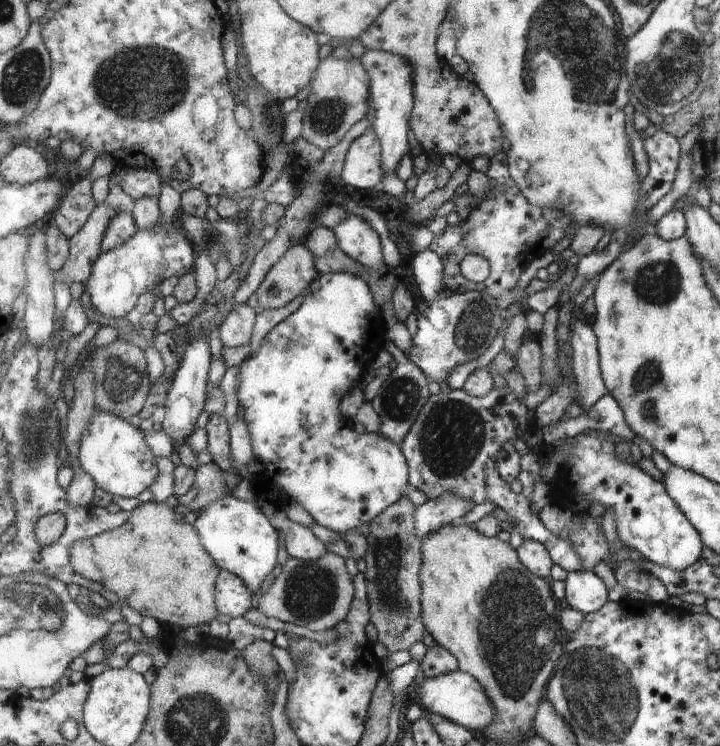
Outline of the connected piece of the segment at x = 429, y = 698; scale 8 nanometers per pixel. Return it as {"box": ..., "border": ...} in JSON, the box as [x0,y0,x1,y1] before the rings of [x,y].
{"box":[420,669,496,729],"border":[[[457,669],[436,677],[426,677],[420,685],[420,704],[425,713],[433,713],[442,716],[442,719],[453,721],[466,729],[481,729],[490,726],[496,720],[496,709],[489,698],[485,696],[480,682],[469,673]]]}

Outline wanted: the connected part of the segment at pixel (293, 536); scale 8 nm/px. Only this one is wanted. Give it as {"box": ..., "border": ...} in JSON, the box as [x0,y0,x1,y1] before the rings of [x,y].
{"box":[283,522,328,562],"border":[[[290,522],[284,528],[284,532],[286,536],[284,536],[283,544],[286,545],[288,556],[295,560],[313,562],[328,552],[326,546],[313,534],[310,528]]]}

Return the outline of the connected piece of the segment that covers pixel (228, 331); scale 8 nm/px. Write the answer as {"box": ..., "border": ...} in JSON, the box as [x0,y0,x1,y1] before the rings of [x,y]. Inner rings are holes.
{"box":[220,306,256,347],"border":[[[250,306],[232,308],[220,326],[222,345],[239,347],[248,345],[256,321],[256,312]]]}

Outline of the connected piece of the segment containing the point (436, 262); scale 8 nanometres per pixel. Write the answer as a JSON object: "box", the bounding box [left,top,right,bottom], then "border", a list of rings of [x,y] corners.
{"box":[410,249,449,304],"border":[[[429,249],[418,252],[410,266],[427,304],[433,302],[441,294],[449,292],[443,288],[444,266],[437,252]]]}

